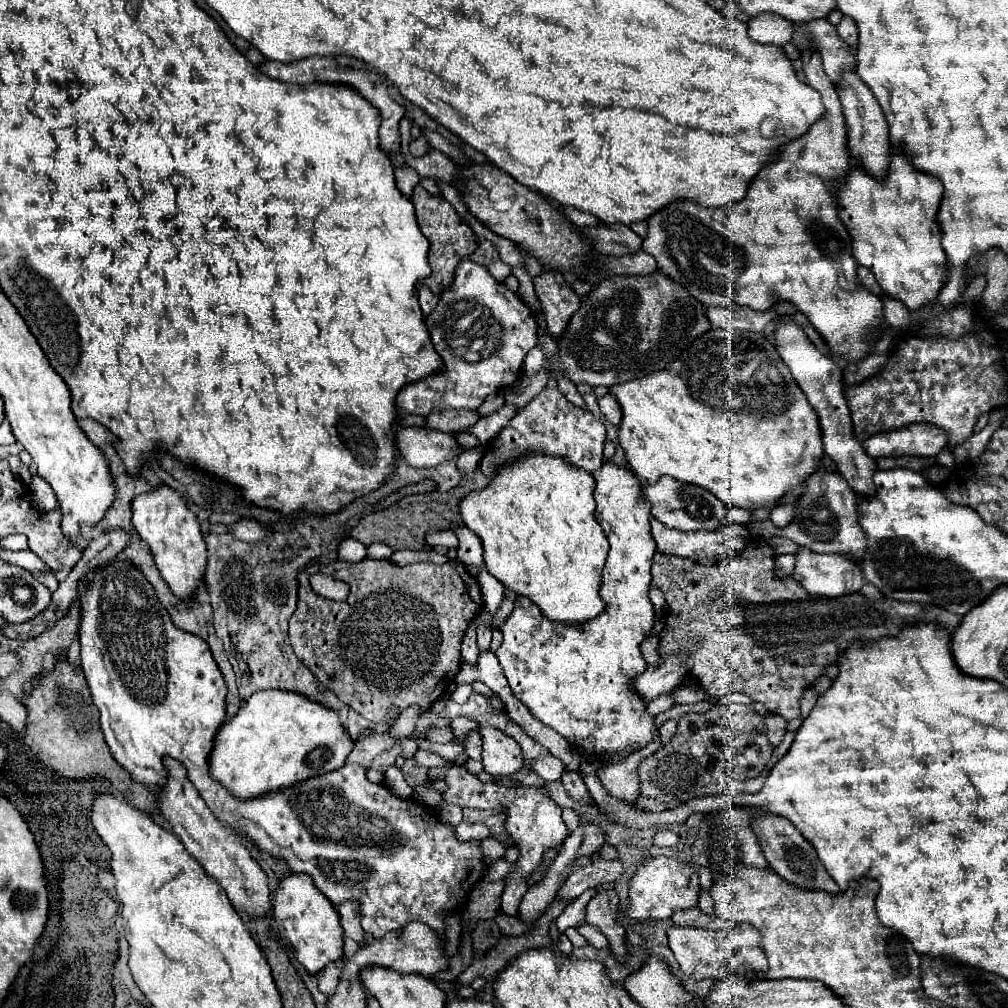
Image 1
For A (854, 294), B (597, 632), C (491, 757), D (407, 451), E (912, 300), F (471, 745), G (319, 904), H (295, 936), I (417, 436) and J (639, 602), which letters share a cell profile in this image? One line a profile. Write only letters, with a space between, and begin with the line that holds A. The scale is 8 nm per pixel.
A
B J
C
D I
E
F
G H

